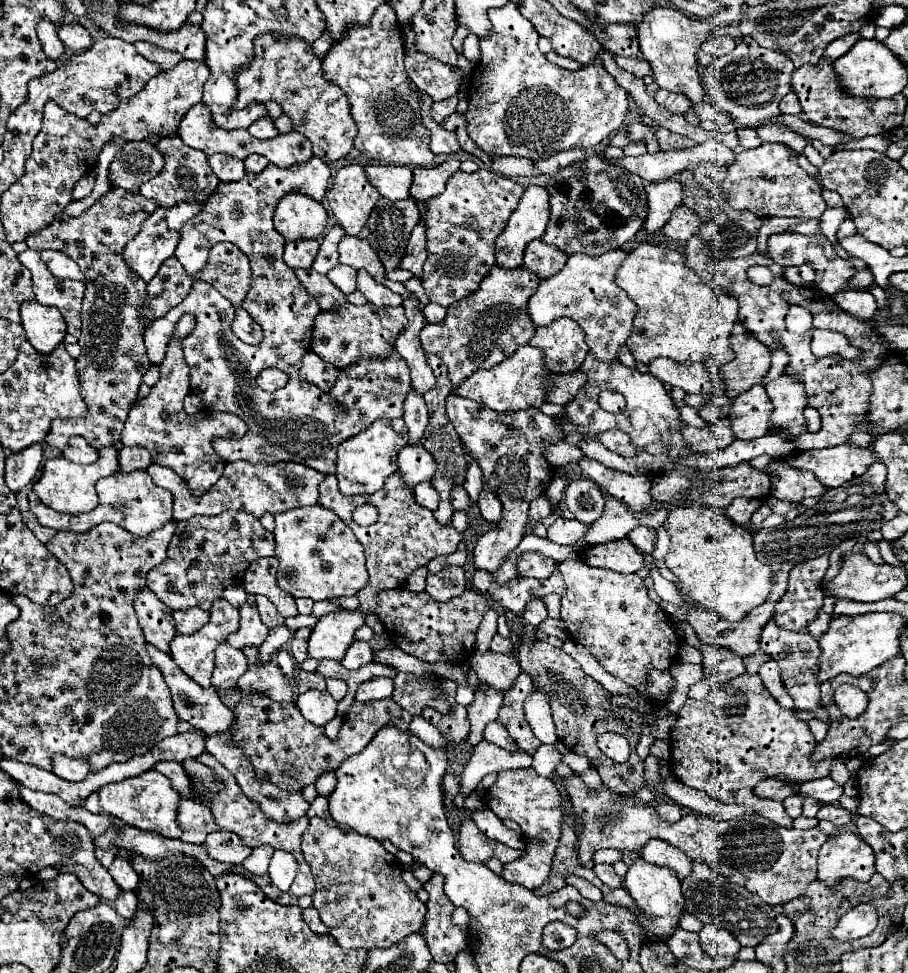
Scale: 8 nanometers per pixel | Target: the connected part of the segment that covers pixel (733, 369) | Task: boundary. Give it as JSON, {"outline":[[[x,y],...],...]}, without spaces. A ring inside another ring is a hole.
{"outline":[[[741,322],[733,326],[731,348],[736,355],[733,362],[721,365],[709,358],[704,364],[715,382],[723,382],[723,390],[727,390],[725,396],[735,398],[753,384],[763,384],[771,366],[771,352],[767,350],[769,346],[755,340]]]}

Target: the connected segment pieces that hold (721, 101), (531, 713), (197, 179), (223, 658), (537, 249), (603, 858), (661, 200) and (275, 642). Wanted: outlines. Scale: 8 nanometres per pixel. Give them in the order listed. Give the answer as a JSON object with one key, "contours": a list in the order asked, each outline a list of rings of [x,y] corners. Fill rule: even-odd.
{"contours":[[[[743,36],[735,50],[727,56],[715,58],[711,66],[703,70],[705,102],[717,110],[727,112],[739,128],[769,124],[779,116],[781,98],[791,92],[791,58],[775,50],[763,50],[753,38]]],[[[535,690],[531,694],[531,698],[527,698],[527,702],[525,702],[525,718],[527,718],[533,734],[543,744],[555,746],[559,742],[557,732],[555,732],[553,714],[551,714],[551,708],[549,708],[549,702],[547,702],[547,696],[543,696],[539,690]]],[[[173,136],[163,138],[163,142],[159,142],[157,148],[165,158],[165,166],[155,178],[151,178],[149,182],[145,182],[141,186],[141,194],[145,198],[153,198],[153,200],[159,202],[159,206],[169,208],[169,206],[175,206],[181,200],[185,200],[185,202],[203,202],[209,194],[215,192],[215,188],[219,184],[219,178],[215,178],[213,170],[209,168],[207,154],[203,154],[201,150],[185,146],[177,136],[175,138]]],[[[221,642],[215,650],[215,670],[211,684],[215,688],[233,688],[237,686],[237,680],[245,670],[247,670],[245,654],[233,648],[229,642]]],[[[543,240],[529,242],[523,258],[523,266],[539,278],[551,278],[565,266],[565,262],[567,256],[557,246],[545,244]]],[[[597,850],[593,854],[593,862],[607,862],[607,864],[615,864],[617,860],[621,860],[621,852],[619,850]]],[[[663,180],[663,182],[647,184],[645,190],[647,190],[647,204],[649,204],[645,230],[655,232],[665,226],[675,206],[681,204],[683,184],[679,180]]],[[[281,626],[281,628],[273,628],[267,636],[267,640],[263,642],[261,650],[259,650],[259,656],[261,660],[269,660],[273,656],[273,652],[277,652],[289,638],[293,638],[295,630],[287,628],[287,626]]]]}

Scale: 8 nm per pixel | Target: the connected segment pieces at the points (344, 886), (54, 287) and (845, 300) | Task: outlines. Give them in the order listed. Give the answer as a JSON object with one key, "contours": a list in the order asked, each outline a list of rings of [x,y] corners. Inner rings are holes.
{"contours":[[[[313,816],[309,820],[309,828],[303,834],[301,850],[305,860],[311,866],[311,872],[315,876],[315,896],[313,906],[317,908],[321,920],[329,926],[329,934],[343,946],[343,950],[353,948],[391,948],[395,942],[407,938],[413,932],[419,932],[423,928],[427,906],[417,898],[417,894],[403,882],[403,866],[397,856],[389,854],[375,838],[357,834],[349,826],[337,824],[335,820],[325,820],[319,816]]],[[[27,248],[19,254],[19,262],[31,270],[33,274],[33,292],[39,304],[55,306],[63,314],[67,322],[67,332],[73,336],[81,336],[81,300],[85,294],[83,282],[73,280],[57,280],[49,268],[41,262],[39,252]]],[[[845,290],[835,294],[833,300],[841,310],[859,318],[871,318],[877,310],[877,302],[869,290]]]]}

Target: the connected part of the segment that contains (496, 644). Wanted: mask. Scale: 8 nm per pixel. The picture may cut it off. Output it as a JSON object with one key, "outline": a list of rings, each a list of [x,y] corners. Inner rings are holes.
{"outline":[[[495,634],[495,636],[493,636],[493,640],[491,640],[491,650],[493,650],[493,652],[503,652],[503,654],[509,654],[509,652],[513,650],[513,644],[511,644],[511,640],[501,638],[499,634]]]}

